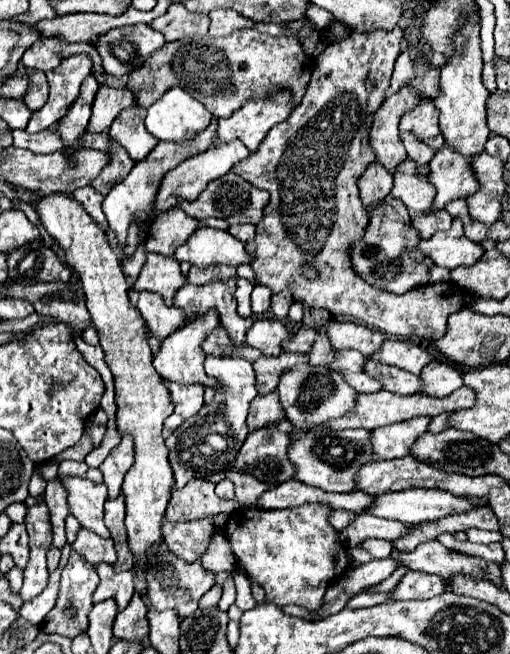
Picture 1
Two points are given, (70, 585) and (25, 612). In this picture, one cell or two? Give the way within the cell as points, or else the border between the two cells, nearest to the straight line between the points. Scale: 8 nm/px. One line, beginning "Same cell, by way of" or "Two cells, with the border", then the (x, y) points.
Two cells, with the border (40, 625), (43, 618), (53, 609), (57, 601), (61, 574), (72, 551)

